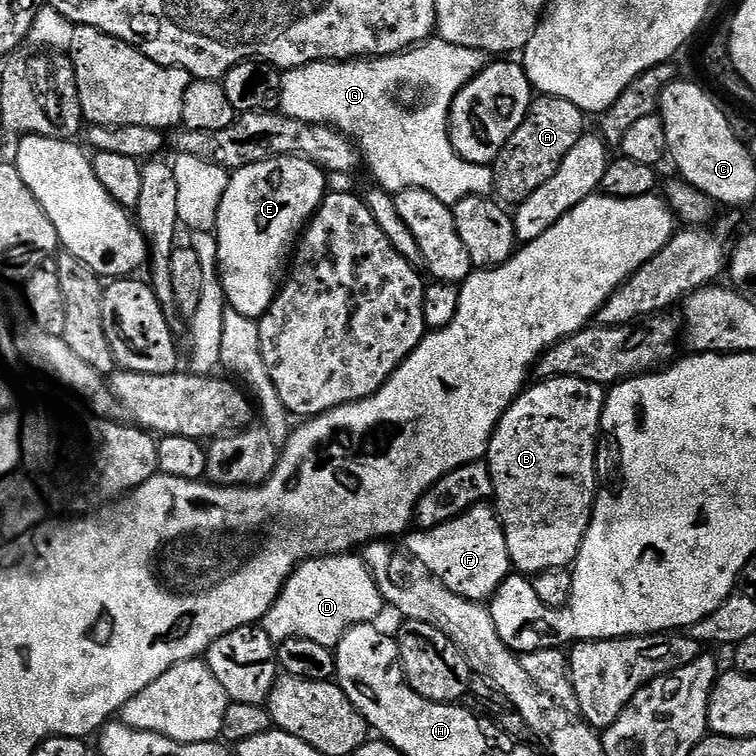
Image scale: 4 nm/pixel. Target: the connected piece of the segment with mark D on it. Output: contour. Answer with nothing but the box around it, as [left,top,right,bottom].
[262,554,386,650]

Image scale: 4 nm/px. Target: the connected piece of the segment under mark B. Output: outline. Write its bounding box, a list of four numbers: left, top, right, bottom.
[486,376,606,574]

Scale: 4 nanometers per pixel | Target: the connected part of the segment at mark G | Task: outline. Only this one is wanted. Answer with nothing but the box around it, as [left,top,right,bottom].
[279,38,495,206]

